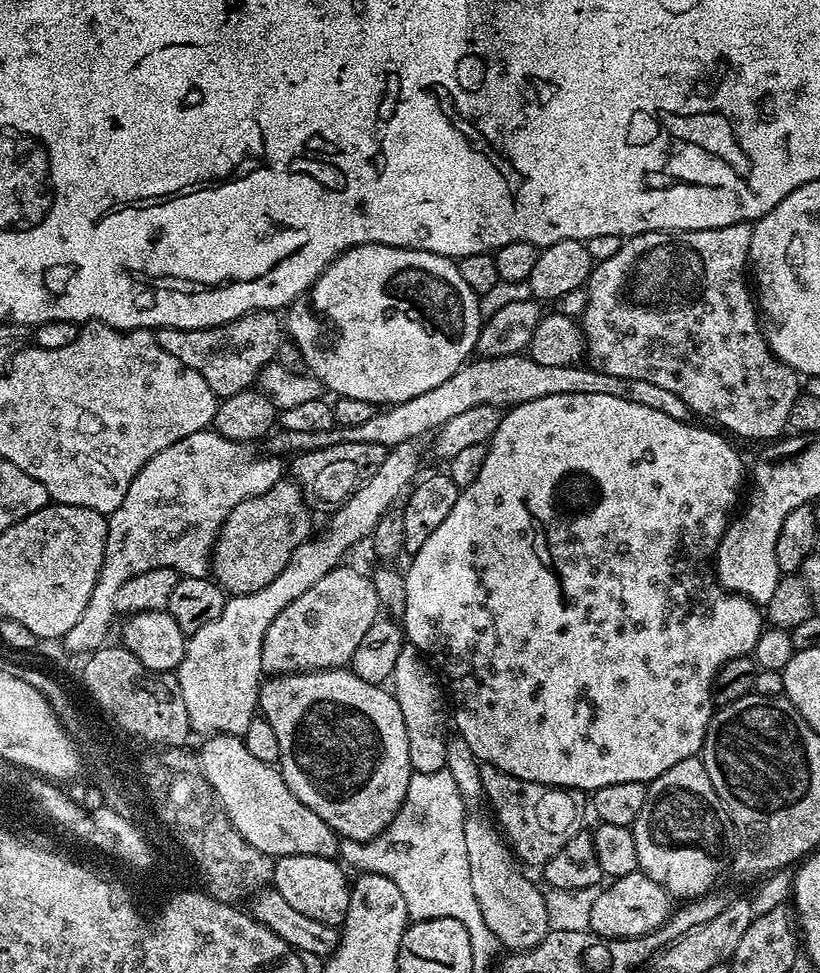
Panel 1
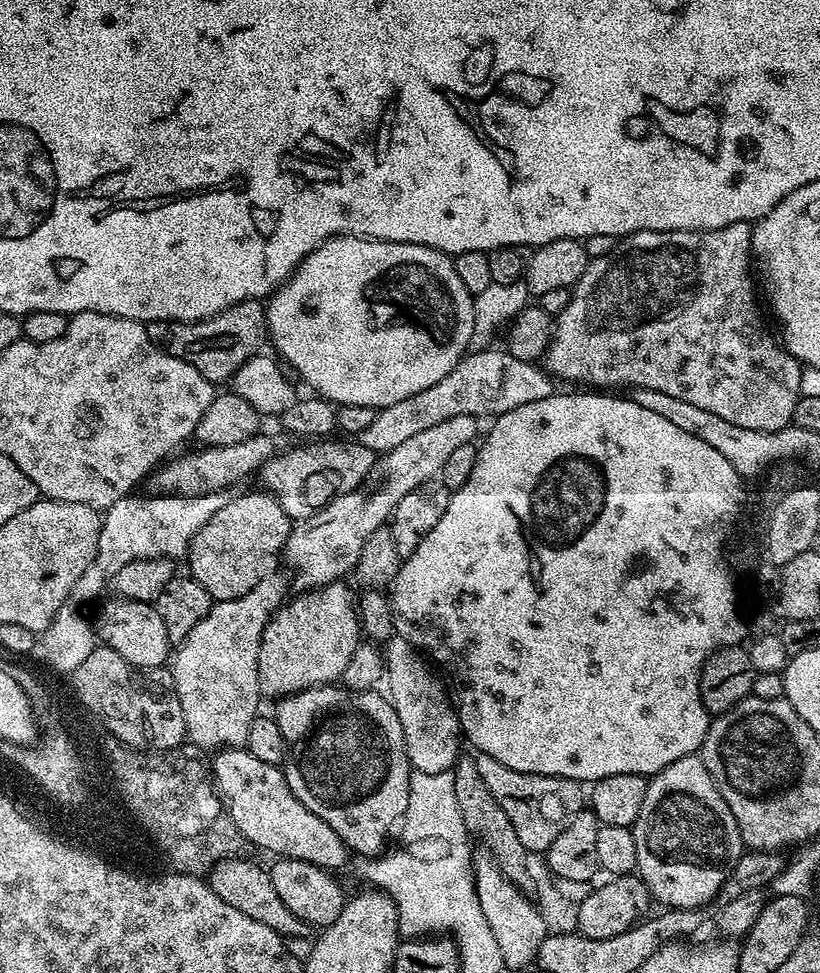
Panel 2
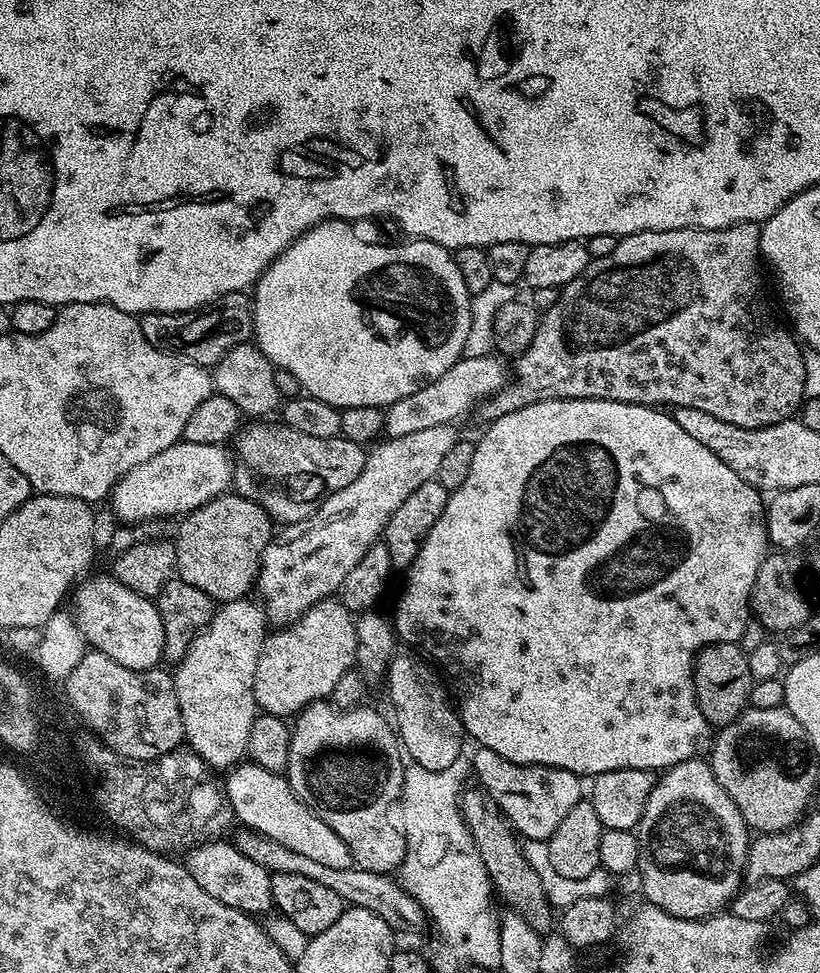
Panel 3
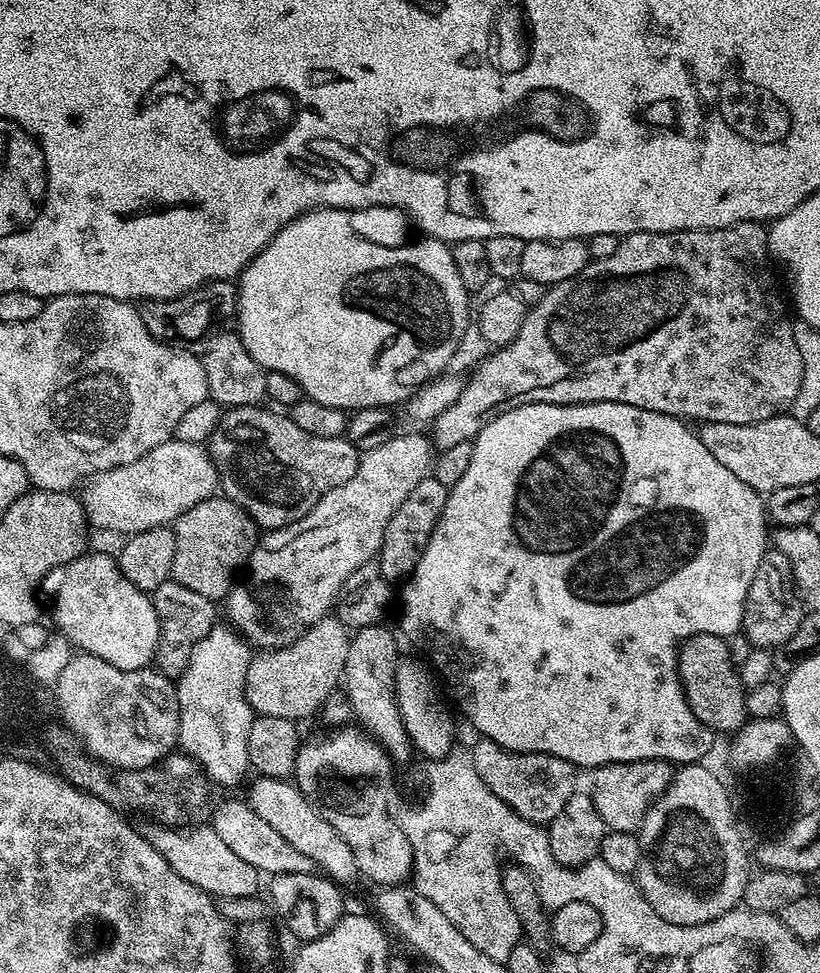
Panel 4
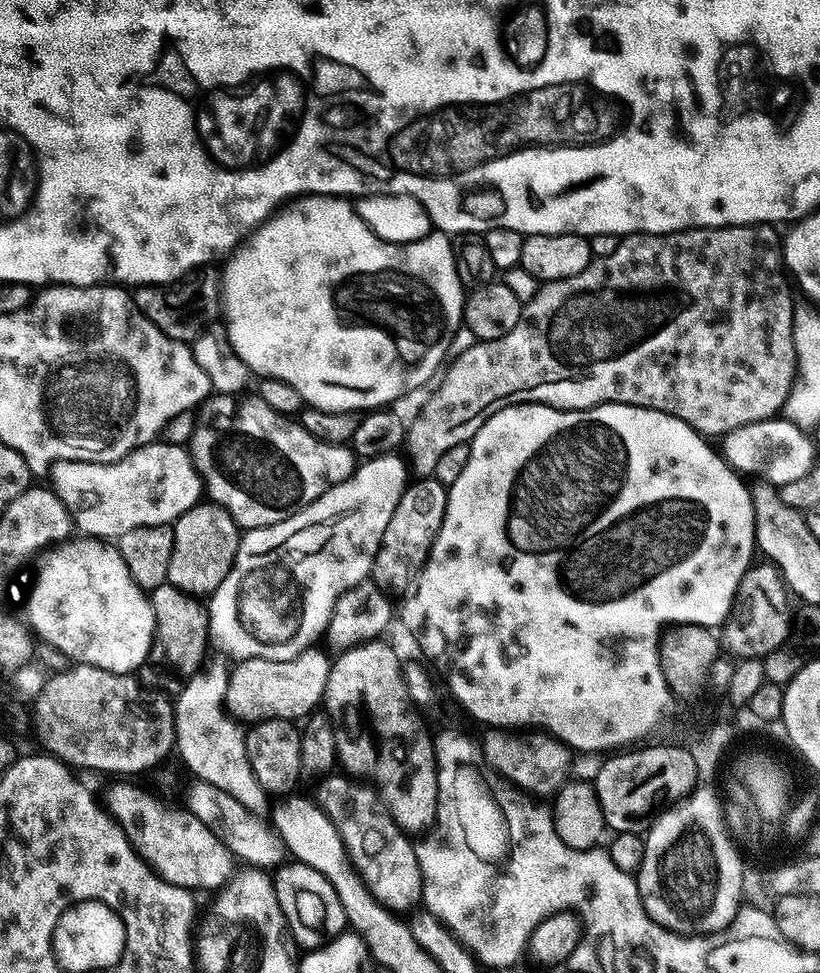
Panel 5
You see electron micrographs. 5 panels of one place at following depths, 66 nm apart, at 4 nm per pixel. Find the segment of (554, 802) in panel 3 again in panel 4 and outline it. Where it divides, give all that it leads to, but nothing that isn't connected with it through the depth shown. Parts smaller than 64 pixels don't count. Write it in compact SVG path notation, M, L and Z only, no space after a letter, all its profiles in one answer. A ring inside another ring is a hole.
M480 738L477 741L472 748L472 754L470 750L470 767L475 779L477 781L480 779L488 787L487 791L500 799L509 810L516 812L518 816L532 824L541 826L551 824L554 818L558 818L558 814L562 814L566 802L570 802L570 798L578 791L578 784L576 784L578 769L576 765L562 758L554 758L550 754L541 752L511 752L498 746L498 742L493 740Z

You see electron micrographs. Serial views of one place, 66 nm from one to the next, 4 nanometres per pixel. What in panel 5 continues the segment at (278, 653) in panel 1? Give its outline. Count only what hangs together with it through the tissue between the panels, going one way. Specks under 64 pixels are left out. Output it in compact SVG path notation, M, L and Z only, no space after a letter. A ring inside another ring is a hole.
M308 647L300 656L290 661L266 661L264 658L239 661L228 676L224 699L227 711L240 722L245 722L244 720L296 722L299 721L299 716L307 717L313 711L311 708L315 704L317 707L324 699L324 687L328 681L330 669L330 656L327 656L329 653L319 652L317 648Z

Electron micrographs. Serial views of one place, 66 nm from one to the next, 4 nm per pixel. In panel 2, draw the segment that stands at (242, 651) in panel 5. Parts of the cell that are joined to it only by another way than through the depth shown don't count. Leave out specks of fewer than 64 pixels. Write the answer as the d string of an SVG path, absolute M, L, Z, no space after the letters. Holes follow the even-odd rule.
M475 416L446 418L446 422L438 422L438 426L430 426L430 430L414 434L414 438L402 442L402 446L379 457L378 476L380 472L384 481L380 484L380 493L377 496L364 500L363 491L347 492L319 509L320 519L317 522L306 522L295 527L287 539L284 560L296 570L298 580L304 588L310 590L324 587L345 579L344 576L355 569L370 534L389 523L392 513L396 511L397 502L427 480L437 479L450 454L458 446L466 446L477 439L476 424L478 420Z

